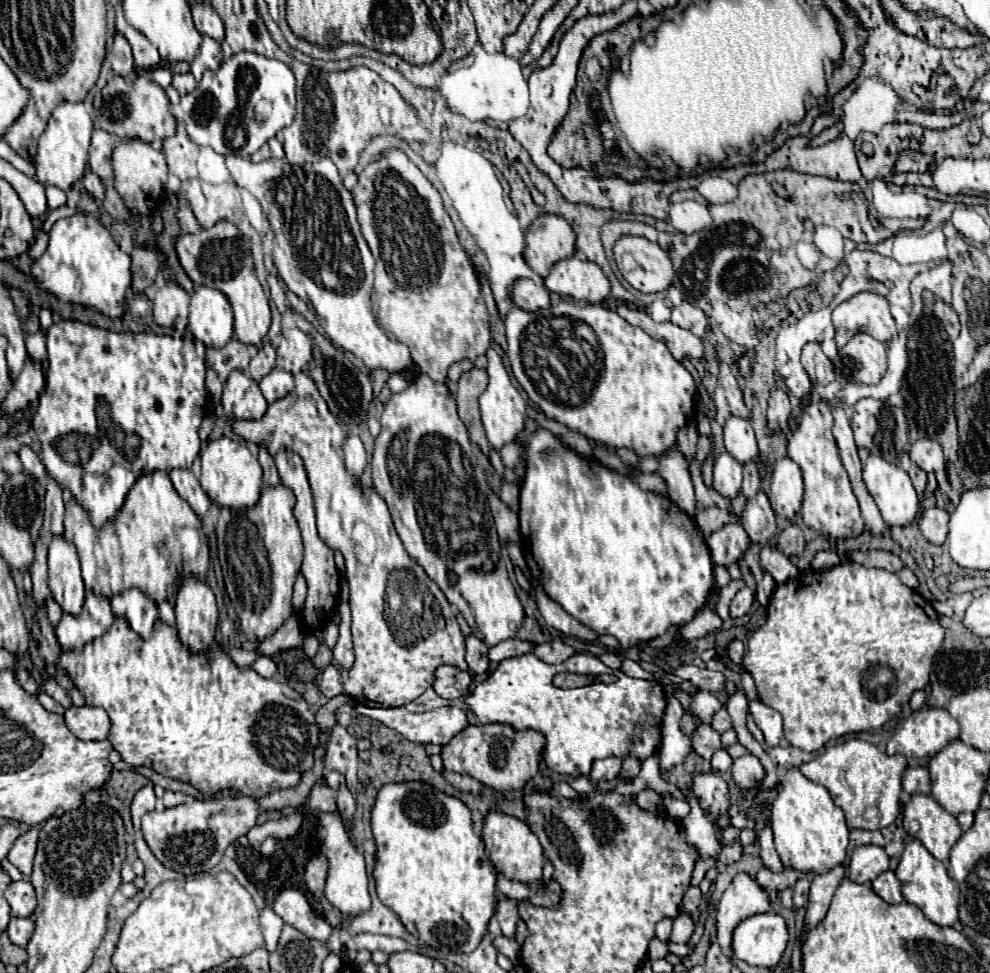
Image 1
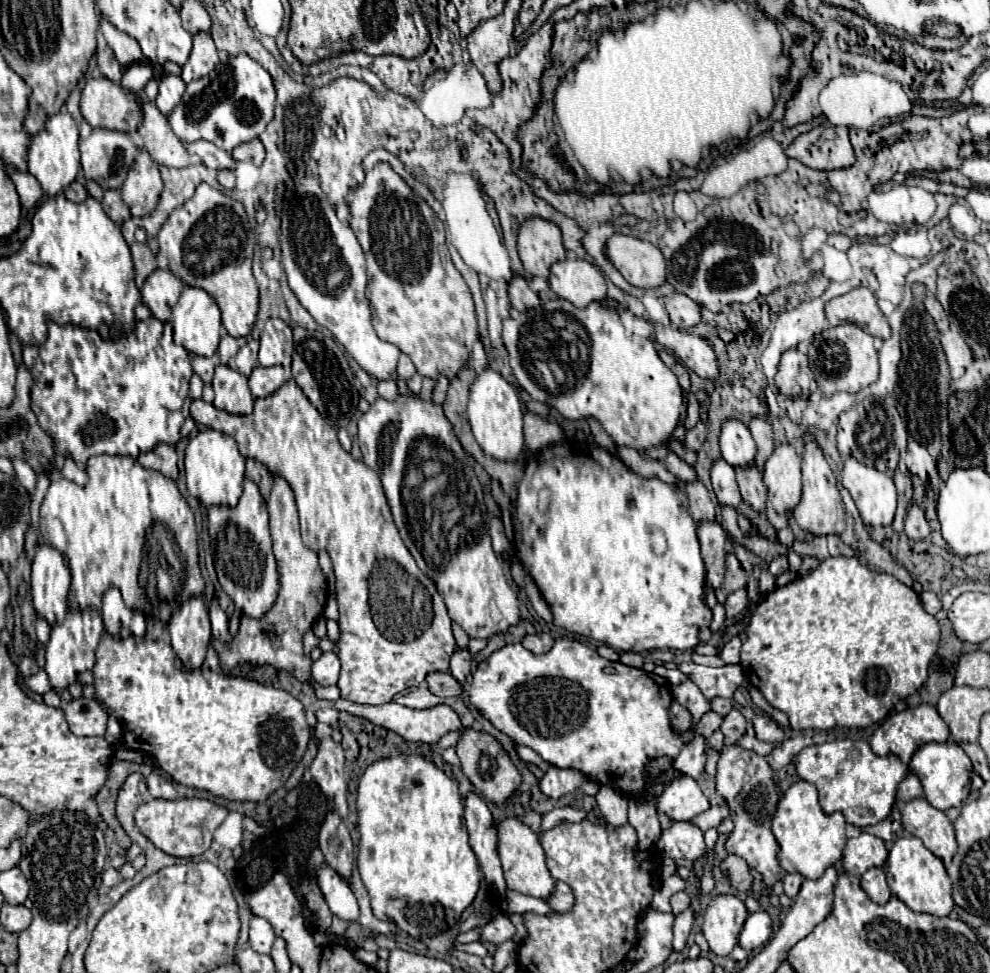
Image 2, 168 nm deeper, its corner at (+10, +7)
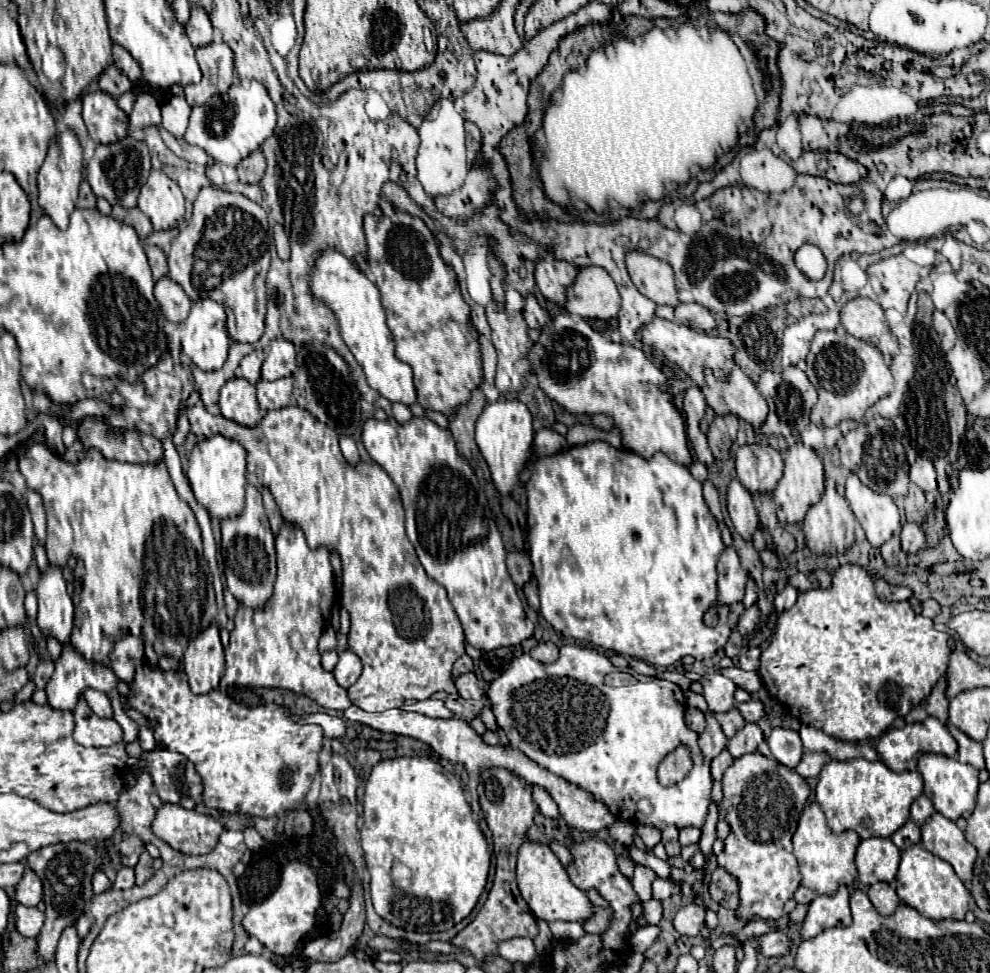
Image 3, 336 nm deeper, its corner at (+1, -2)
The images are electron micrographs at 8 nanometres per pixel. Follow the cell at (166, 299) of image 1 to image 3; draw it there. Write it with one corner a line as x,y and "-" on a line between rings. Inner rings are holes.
162,277
160,281
156,281
154,295
156,295
156,301
158,301
166,321
180,323
188,317
192,303
190,303
188,295
184,295
184,289
170,277

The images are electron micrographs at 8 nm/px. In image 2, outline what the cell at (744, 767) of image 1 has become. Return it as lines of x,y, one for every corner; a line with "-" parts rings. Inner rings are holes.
735,744
721,750
715,778
717,778
717,792
729,804
731,820
735,824
731,836
725,842
725,850
745,858
745,862
763,876
765,894
771,894
773,884
783,878
783,870
777,860
779,844
771,832
771,820
781,796
779,786
775,786
775,778
777,778
775,770
767,764
763,756
757,756
753,750
745,750
-
753,788
761,788
761,796
757,800
749,800

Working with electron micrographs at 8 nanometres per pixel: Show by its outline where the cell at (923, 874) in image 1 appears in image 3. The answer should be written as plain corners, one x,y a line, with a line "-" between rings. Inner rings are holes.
912,845
902,851
900,871
896,875
896,893
902,903
914,907
916,911
920,911
920,915
936,921
964,919
970,905
970,893
954,873
952,865
926,851
922,845

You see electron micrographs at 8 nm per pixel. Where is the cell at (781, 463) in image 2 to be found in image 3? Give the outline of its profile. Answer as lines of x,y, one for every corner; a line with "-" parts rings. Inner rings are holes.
792,445
784,453
784,473
782,479
778,481
776,489
772,491
774,503
776,503
776,513
780,523
802,523
806,511
820,501
820,495
824,491
824,469
814,453
814,449
804,447
804,445

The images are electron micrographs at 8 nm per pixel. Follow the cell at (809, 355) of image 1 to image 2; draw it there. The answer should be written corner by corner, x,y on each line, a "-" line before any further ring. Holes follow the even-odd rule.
793,350
783,352
775,374
775,388
783,396
807,398
815,390
815,378
807,366
807,356

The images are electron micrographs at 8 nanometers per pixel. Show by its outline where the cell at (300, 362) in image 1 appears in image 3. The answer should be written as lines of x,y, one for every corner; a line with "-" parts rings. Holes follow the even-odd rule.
282,337
270,343
270,351
262,365
262,379
276,381
282,377
292,377
296,371
296,349
292,341

